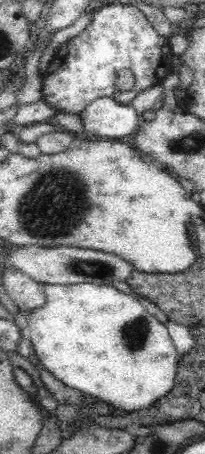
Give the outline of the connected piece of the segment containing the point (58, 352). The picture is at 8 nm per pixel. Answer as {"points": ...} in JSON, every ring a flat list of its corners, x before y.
{"points":[[82,282,68,285,45,285,45,305,22,318,26,335,35,350,36,363,56,380,73,390,109,403,112,407,134,411,150,407,175,386,179,353,165,324,140,305,132,295,113,286]]}

